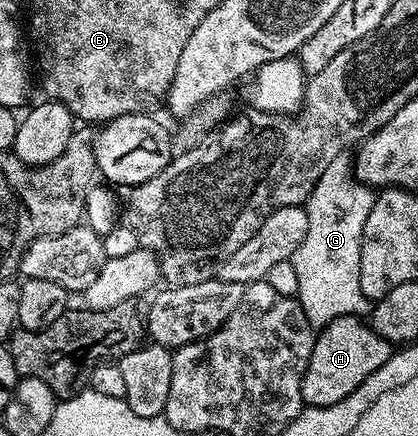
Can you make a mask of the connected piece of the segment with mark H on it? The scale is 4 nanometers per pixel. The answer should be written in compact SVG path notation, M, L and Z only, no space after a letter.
M343 317L333 320L317 333L314 352L302 380L302 396L305 407L338 404L354 392L382 364L391 360L393 343L381 338L367 321L359 317Z

